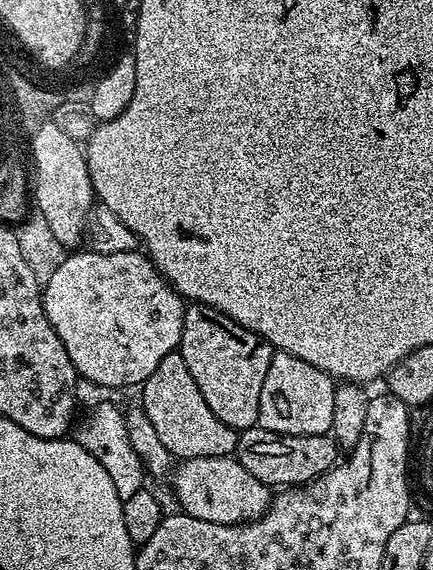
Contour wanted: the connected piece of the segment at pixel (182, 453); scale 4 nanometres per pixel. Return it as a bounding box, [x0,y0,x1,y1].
[142,352,237,459]

